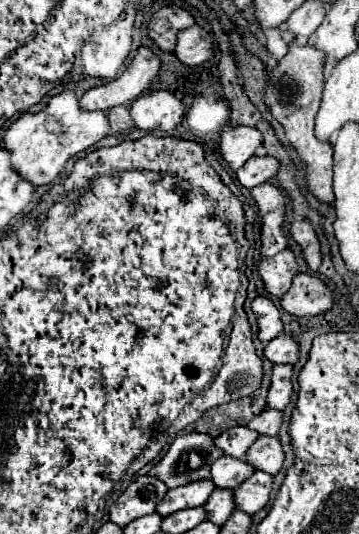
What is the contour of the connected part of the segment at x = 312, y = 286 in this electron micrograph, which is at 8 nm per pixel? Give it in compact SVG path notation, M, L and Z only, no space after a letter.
M299 273L293 279L291 289L281 297L281 307L297 317L319 315L335 305L335 293L331 287L315 275Z

